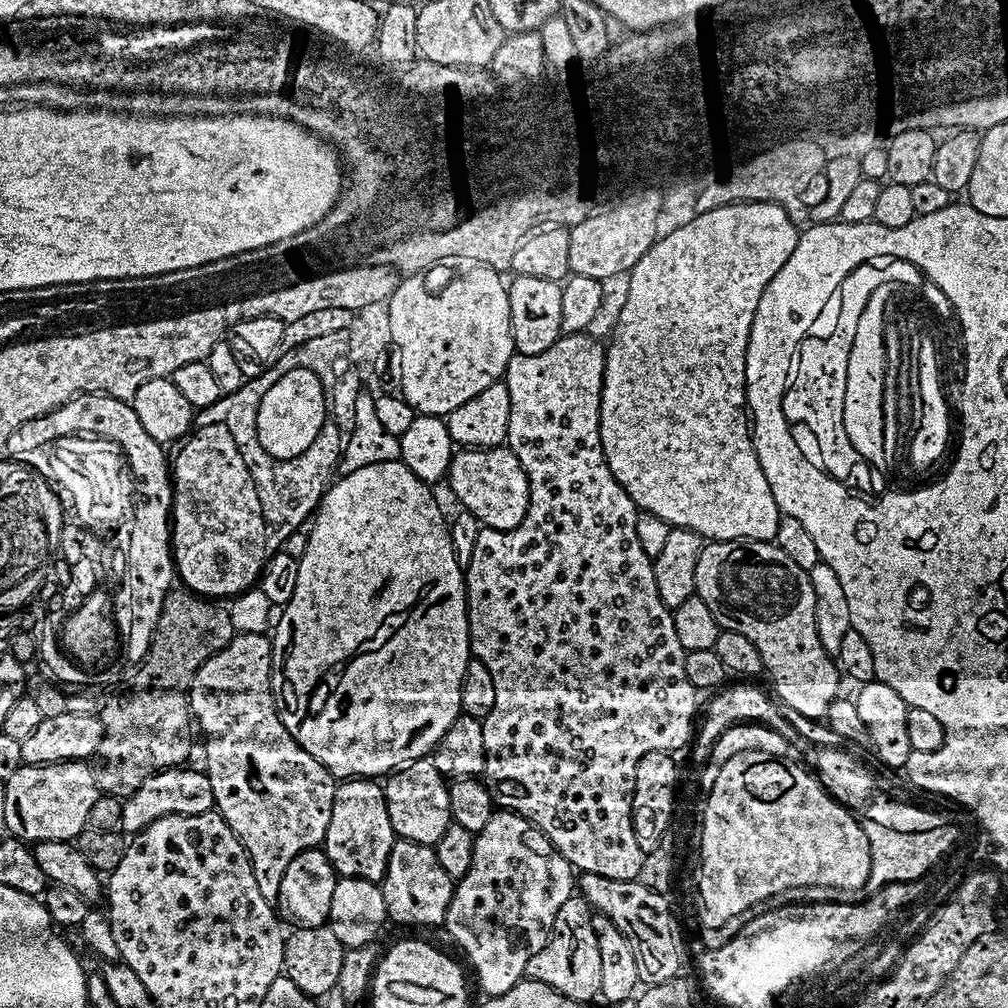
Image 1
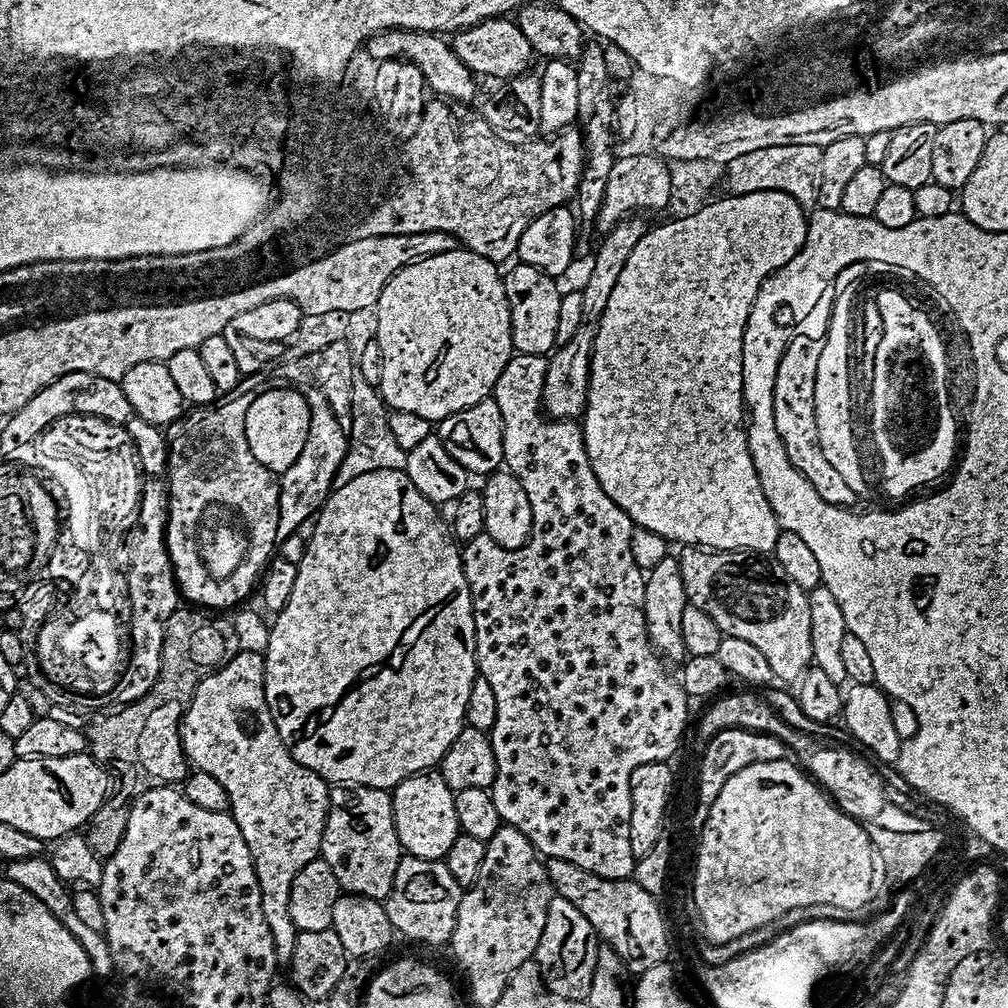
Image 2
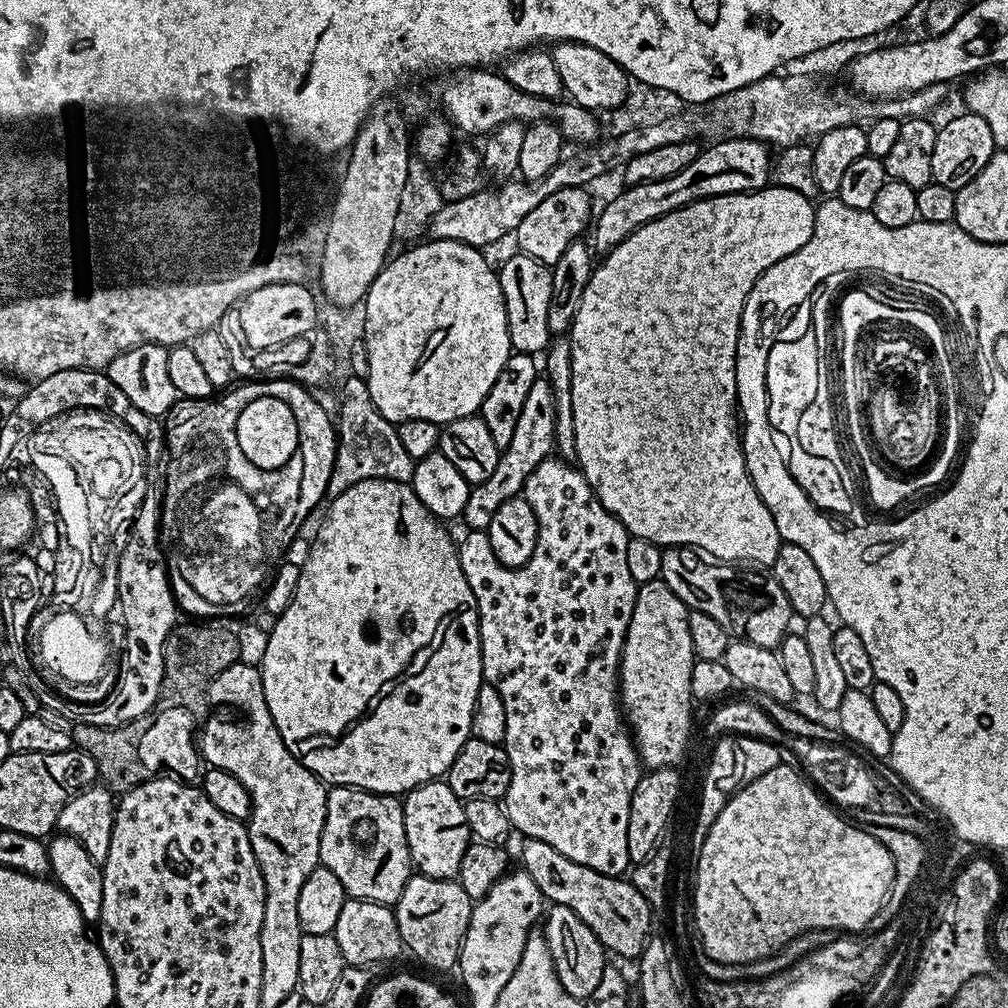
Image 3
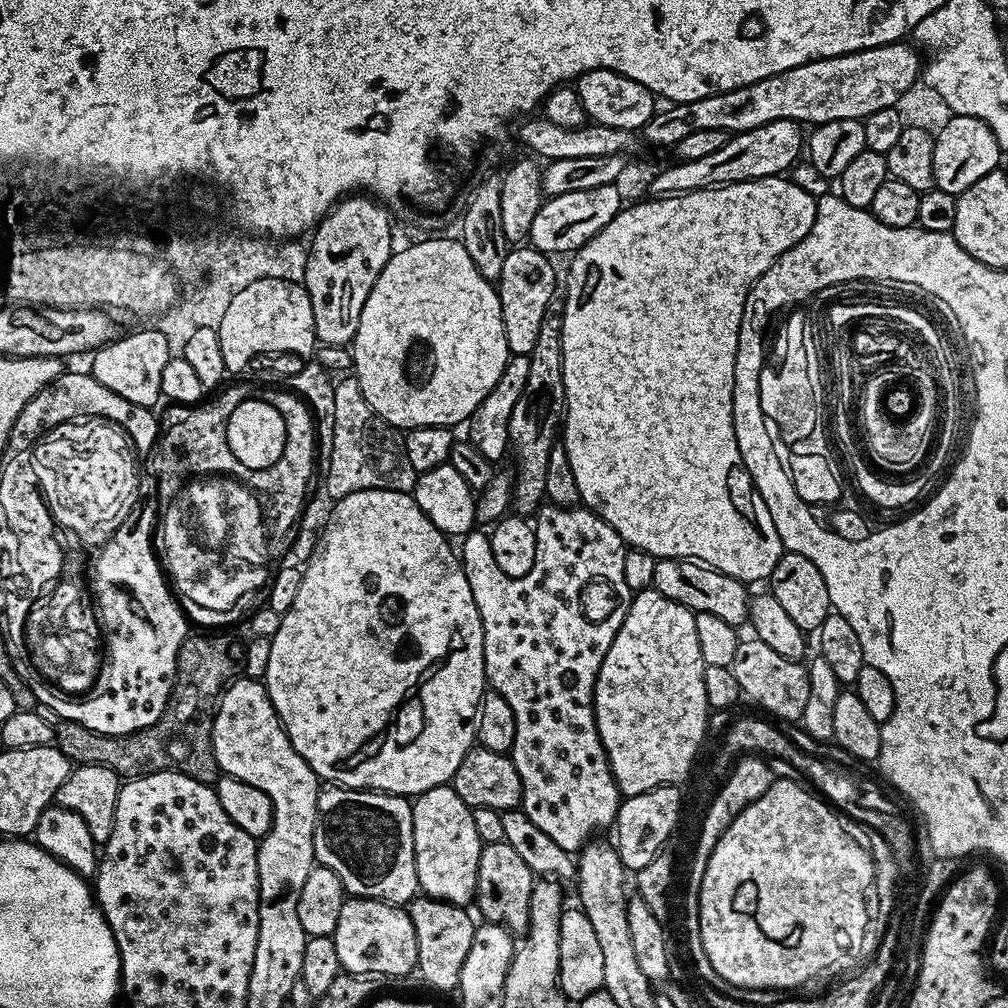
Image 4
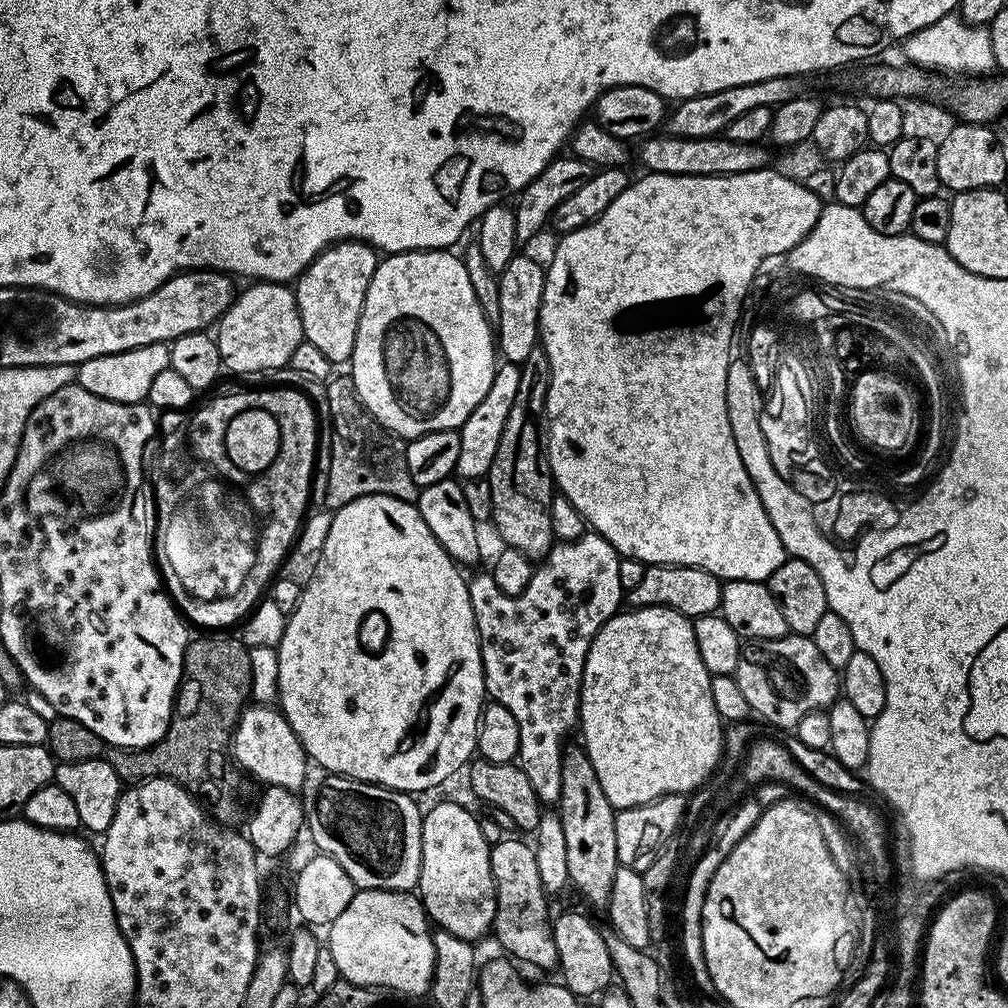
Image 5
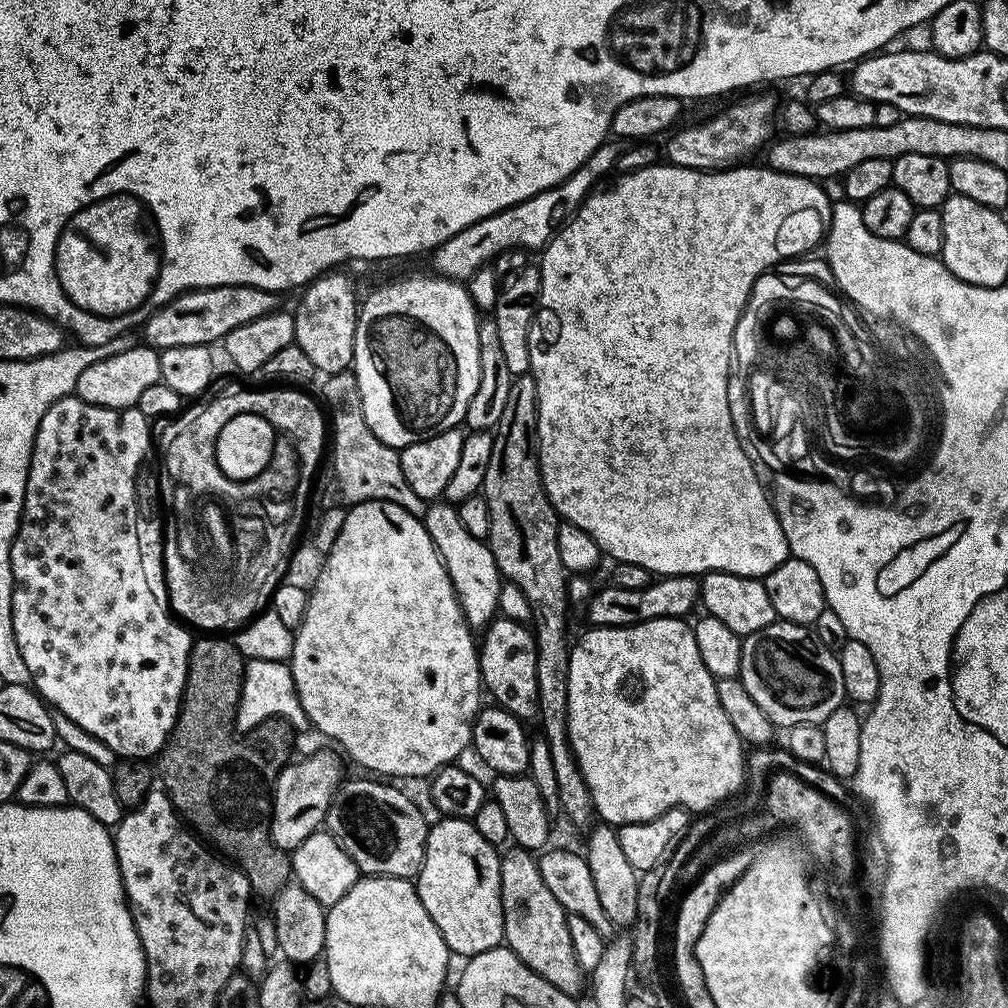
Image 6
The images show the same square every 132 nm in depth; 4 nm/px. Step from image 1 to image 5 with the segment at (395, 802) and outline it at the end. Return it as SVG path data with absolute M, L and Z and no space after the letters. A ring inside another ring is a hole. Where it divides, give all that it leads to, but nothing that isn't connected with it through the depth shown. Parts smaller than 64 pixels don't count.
M444 800L423 813L418 895L437 929L473 942L493 931L496 883L490 870L490 845L482 838L478 816L452 800Z

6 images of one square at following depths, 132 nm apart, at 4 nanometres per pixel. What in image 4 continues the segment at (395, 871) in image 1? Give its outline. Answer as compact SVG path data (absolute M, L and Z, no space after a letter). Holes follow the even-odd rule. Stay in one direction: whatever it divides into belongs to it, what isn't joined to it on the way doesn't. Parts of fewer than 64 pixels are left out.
M423 894L417 895L407 905L406 911L410 922L414 922L414 938L418 942L418 976L436 992L455 993L462 978L462 962L466 962L466 954L470 954L470 942L474 942L477 921L472 920L467 907Z

